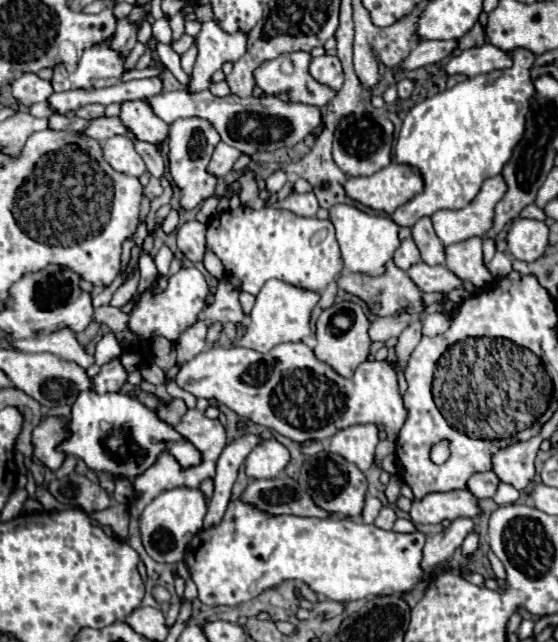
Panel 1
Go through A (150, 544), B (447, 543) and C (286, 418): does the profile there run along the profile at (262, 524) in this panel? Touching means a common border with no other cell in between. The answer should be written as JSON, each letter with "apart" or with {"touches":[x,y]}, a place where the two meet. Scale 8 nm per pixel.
{"A":{"touches":[189,542]},"B":{"touches":[422,559]},"C":"apart"}

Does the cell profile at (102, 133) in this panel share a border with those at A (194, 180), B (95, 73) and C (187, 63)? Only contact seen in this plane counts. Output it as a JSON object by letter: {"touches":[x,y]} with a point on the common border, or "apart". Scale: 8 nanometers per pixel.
{"A":"apart","B":"apart","C":"apart"}

